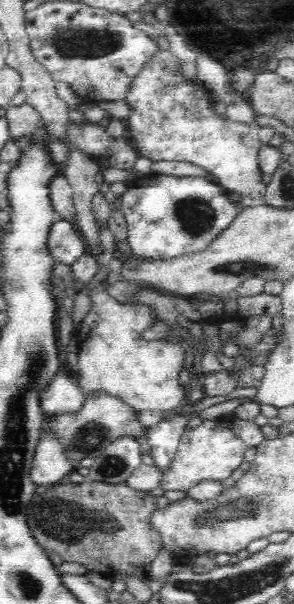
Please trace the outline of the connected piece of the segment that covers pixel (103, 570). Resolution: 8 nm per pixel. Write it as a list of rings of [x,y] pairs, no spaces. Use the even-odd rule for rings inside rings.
[[[85,479],[83,483],[73,484],[65,480],[44,489],[36,486],[36,495],[25,512],[27,526],[41,548],[46,547],[58,553],[63,561],[80,563],[88,572],[98,572],[113,579],[116,575],[134,575],[149,583],[151,563],[162,548],[160,534],[150,526],[150,517],[158,509],[156,496],[132,489],[124,484],[110,485]]]

